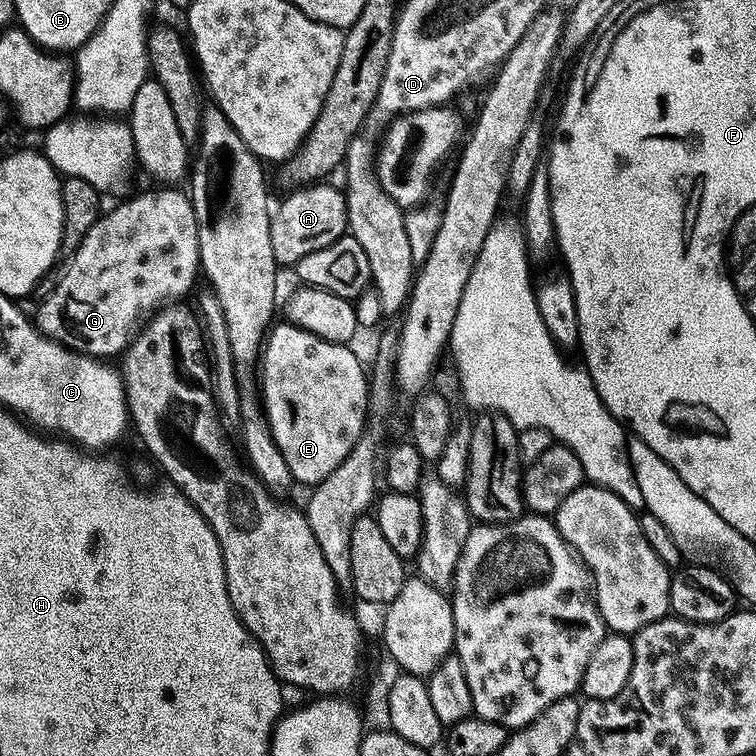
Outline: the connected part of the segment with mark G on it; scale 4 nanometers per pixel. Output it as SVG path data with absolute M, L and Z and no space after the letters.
M168 186L165 192L148 192L145 196L140 196L137 200L133 198L125 199L112 213L101 215L99 222L92 227L90 234L86 234L86 238L81 242L80 248L71 257L72 265L64 272L64 277L56 284L56 289L49 294L44 300L44 305L40 308L40 313L34 316L35 323L41 332L48 337L49 340L56 340L59 344L63 344L65 348L73 350L79 349L86 356L94 356L97 358L112 358L108 356L116 356L119 352L127 353L129 351L128 343L132 340L132 335L141 331L142 325L149 318L161 311L163 306L170 300L176 299L178 296L184 296L196 284L196 274L201 267L200 262L200 230L197 223L195 206L190 199L189 193L175 192L175 187Z

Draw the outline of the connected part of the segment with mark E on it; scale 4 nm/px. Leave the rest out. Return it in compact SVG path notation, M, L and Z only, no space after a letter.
M291 322L277 323L262 348L264 407L272 436L297 485L315 486L330 478L350 458L368 423L370 376L351 347L331 344Z

